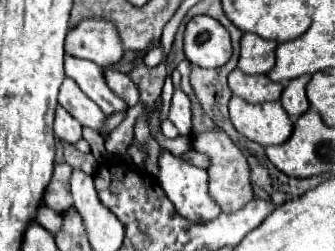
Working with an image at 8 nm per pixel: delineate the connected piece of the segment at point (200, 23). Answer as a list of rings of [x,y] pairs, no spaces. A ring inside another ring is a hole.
[[[194,16],[184,32],[186,60],[200,68],[218,68],[232,56],[228,30],[210,16]]]

